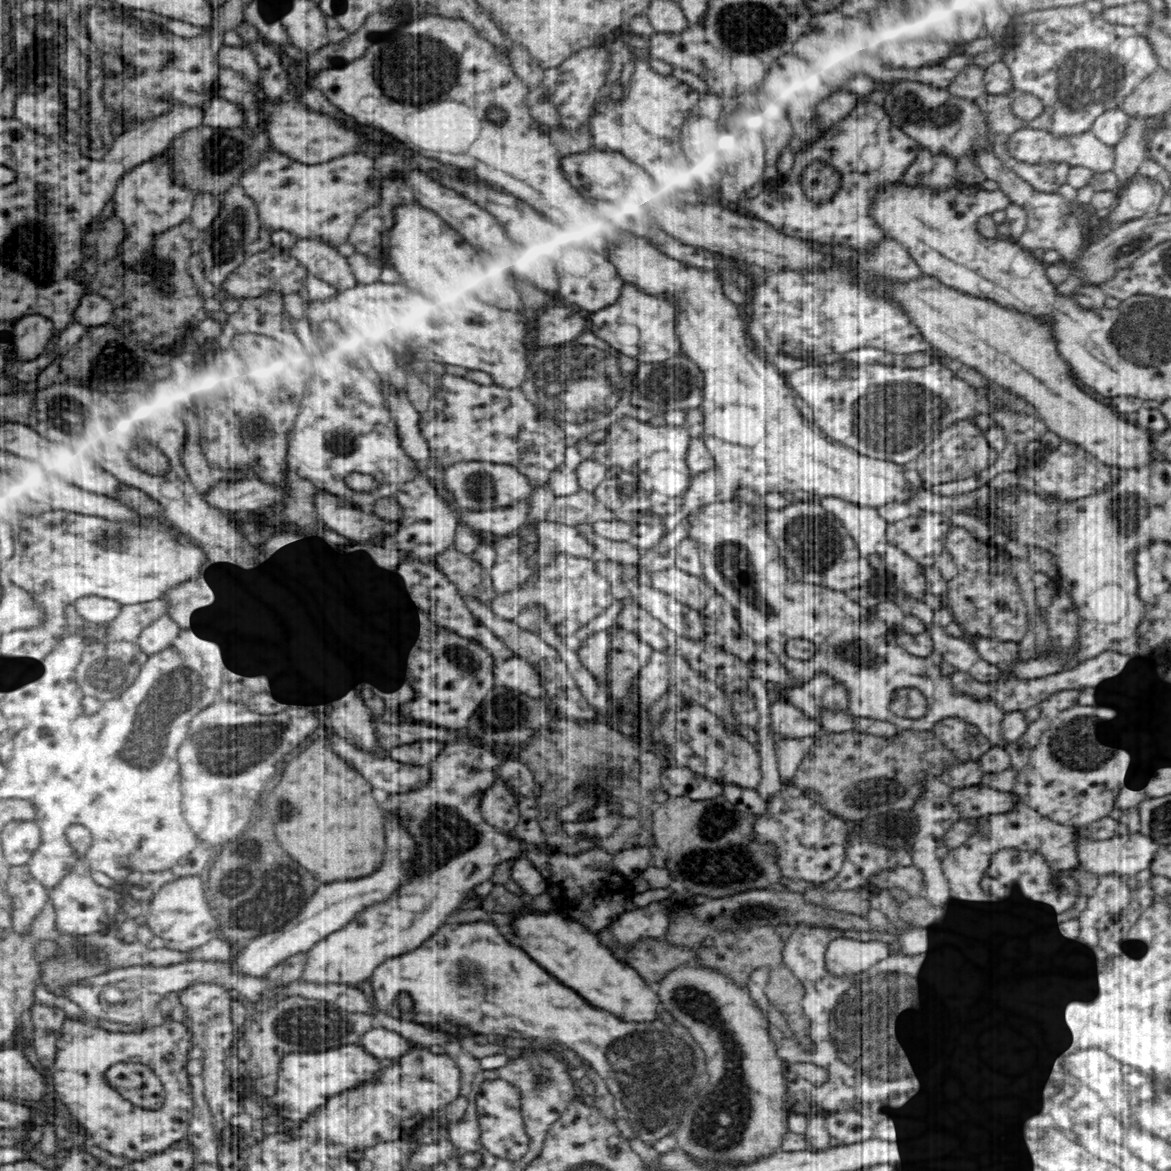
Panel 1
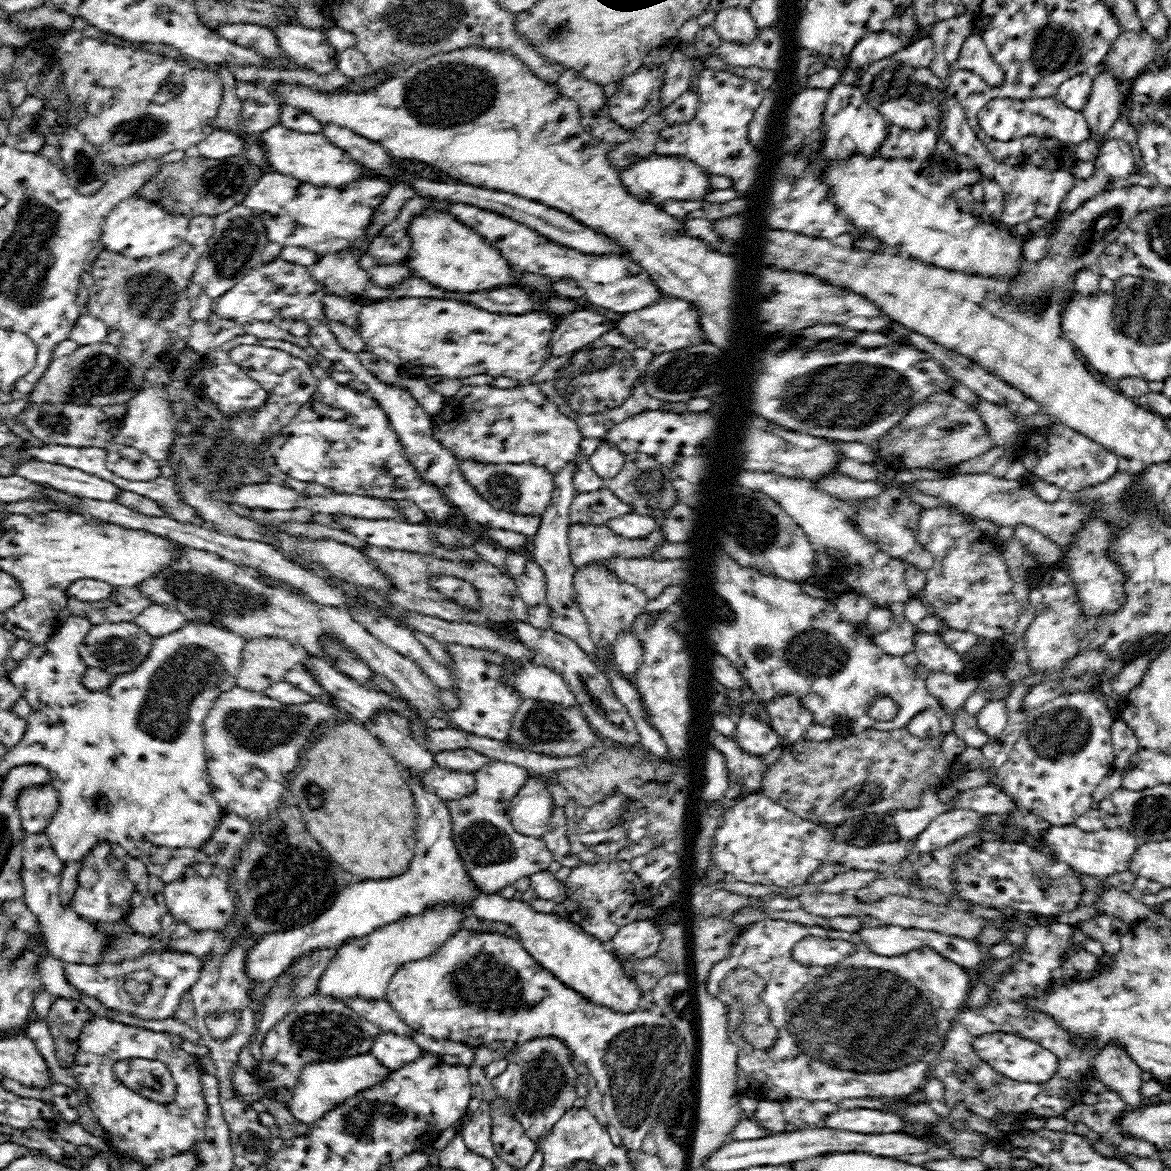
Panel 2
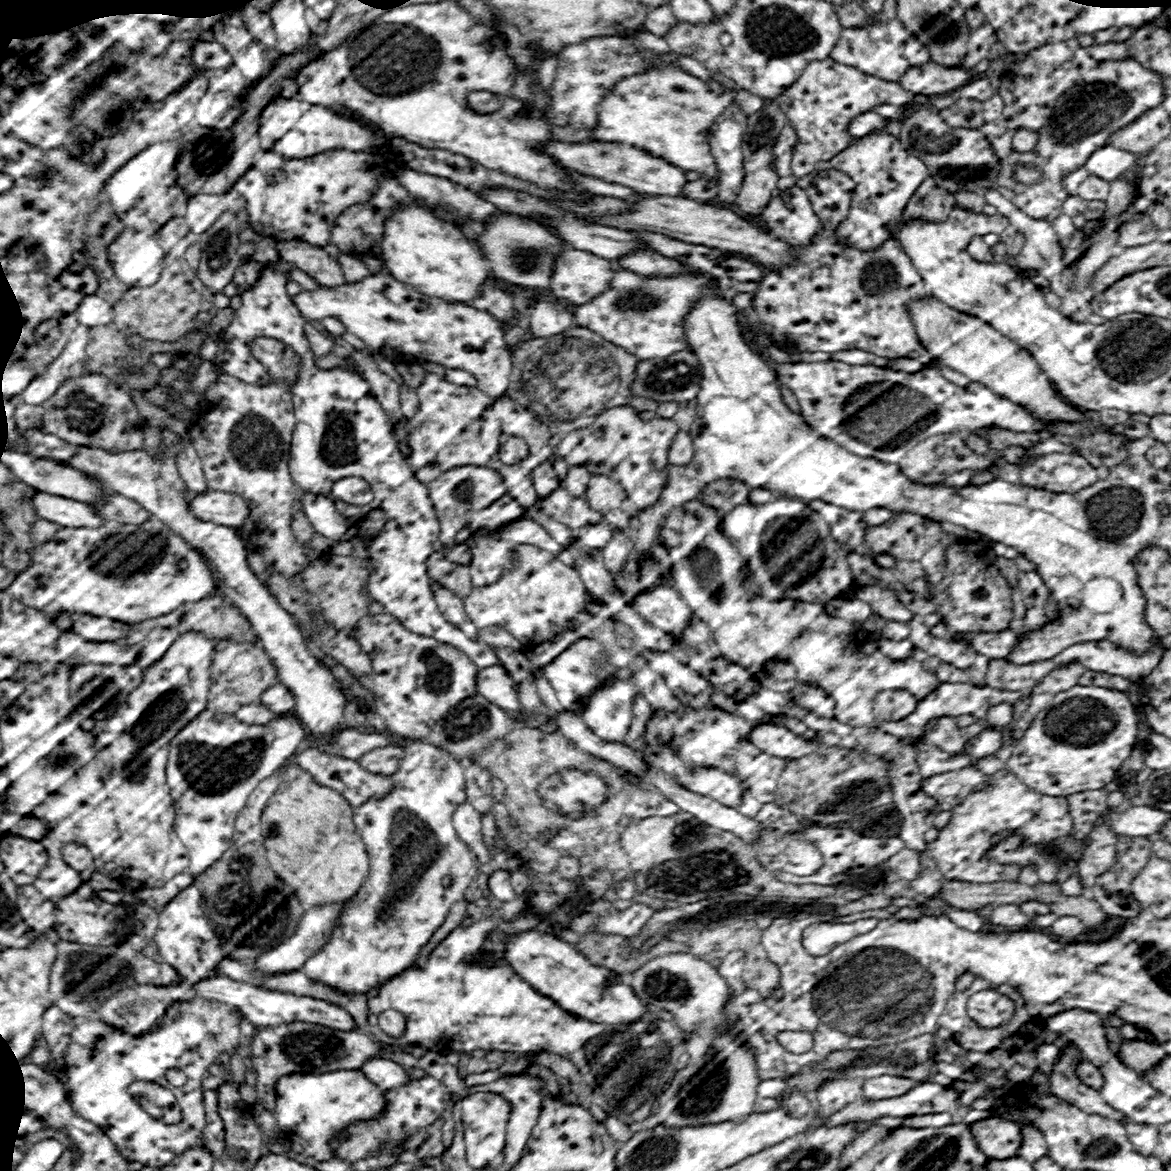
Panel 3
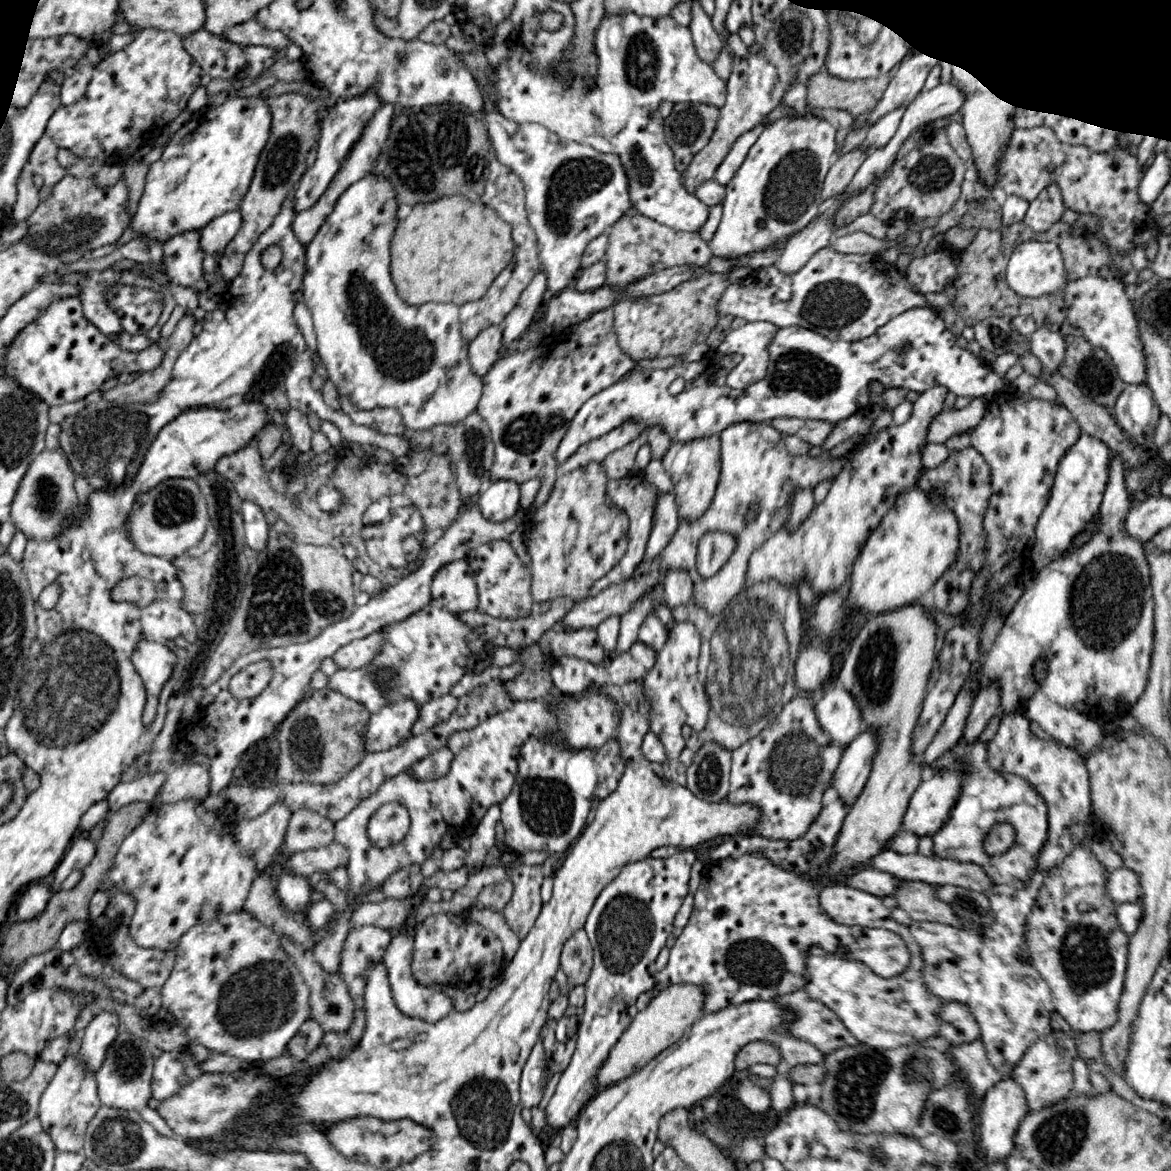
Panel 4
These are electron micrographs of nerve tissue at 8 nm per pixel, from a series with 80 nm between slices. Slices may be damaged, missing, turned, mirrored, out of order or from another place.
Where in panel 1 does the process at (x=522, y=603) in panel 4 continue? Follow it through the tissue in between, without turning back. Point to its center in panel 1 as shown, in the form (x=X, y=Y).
(x=593, y=653)

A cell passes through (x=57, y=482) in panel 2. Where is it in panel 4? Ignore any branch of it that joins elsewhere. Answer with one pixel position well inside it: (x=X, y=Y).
(x=878, y=135)

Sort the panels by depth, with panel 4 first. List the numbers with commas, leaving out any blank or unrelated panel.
4, 3, 1, 2

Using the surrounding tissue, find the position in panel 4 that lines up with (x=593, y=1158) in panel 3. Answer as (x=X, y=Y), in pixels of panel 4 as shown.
(x=41, y=382)

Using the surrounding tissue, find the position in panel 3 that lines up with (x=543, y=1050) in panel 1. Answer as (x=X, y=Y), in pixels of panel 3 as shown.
(x=526, y=1058)

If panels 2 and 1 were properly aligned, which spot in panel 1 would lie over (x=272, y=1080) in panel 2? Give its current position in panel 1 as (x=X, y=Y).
(x=254, y=1075)

